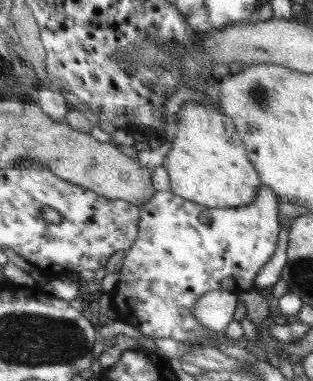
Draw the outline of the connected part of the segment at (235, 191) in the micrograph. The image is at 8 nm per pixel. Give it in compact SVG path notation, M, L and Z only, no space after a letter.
M195 101L184 102L176 110L178 131L163 162L169 174L170 190L179 197L212 208L252 204L262 181L231 118Z

